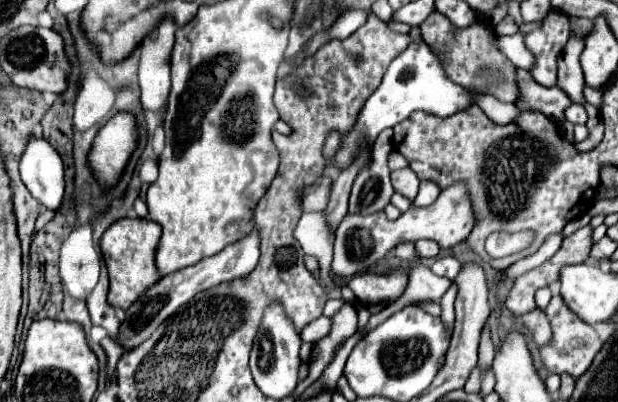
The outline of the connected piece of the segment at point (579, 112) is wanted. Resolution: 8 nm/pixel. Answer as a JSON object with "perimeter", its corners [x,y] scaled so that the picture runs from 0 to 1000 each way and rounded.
{"perimeter":[[[924,259],[917,274],[914,274],[914,289],[921,303],[927,308],[947,308],[950,303],[950,274],[943,259]]]}

